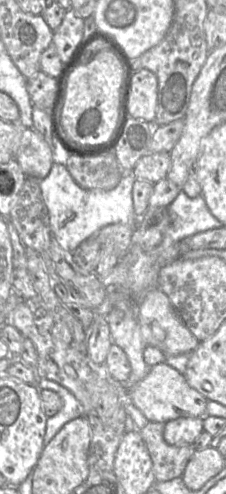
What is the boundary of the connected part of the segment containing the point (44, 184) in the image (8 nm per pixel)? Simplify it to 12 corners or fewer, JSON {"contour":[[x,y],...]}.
{"contour":[[55,162],[39,181],[52,237],[73,253],[108,225],[136,228],[135,181],[86,190]]}

